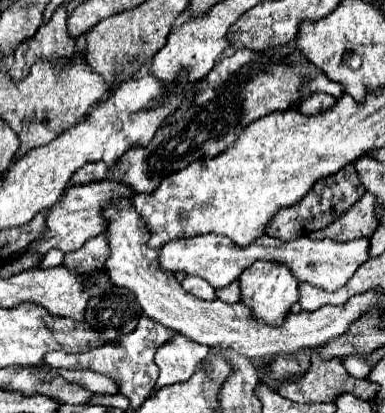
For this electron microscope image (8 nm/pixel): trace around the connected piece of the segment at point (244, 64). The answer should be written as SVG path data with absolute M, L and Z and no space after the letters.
M277 45L261 53L251 49L239 49L233 57L219 59L211 73L195 83L193 97L189 97L169 119L169 125L161 127L147 147L131 147L111 167L105 163L89 163L73 173L71 183L89 181L117 181L133 189L135 193L151 193L161 179L185 169L189 163L203 157L215 157L229 149L249 123L273 113L285 111L297 101L313 95L329 93L339 99L343 87L325 77L325 73L313 65L305 53L293 45Z

